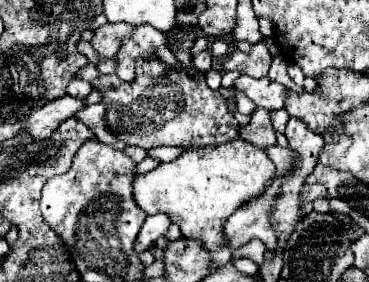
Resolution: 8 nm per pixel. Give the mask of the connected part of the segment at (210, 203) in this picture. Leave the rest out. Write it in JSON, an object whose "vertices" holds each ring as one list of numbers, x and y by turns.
{"vertices":[[234,139,222,145,186,149,178,159,160,163,150,173,136,175,134,199,148,215,166,213,170,221,180,225,183,238,204,241,210,251,218,251,230,245,224,233,228,217,244,207,248,199,264,193,274,173,276,167,264,149,244,139]]}

